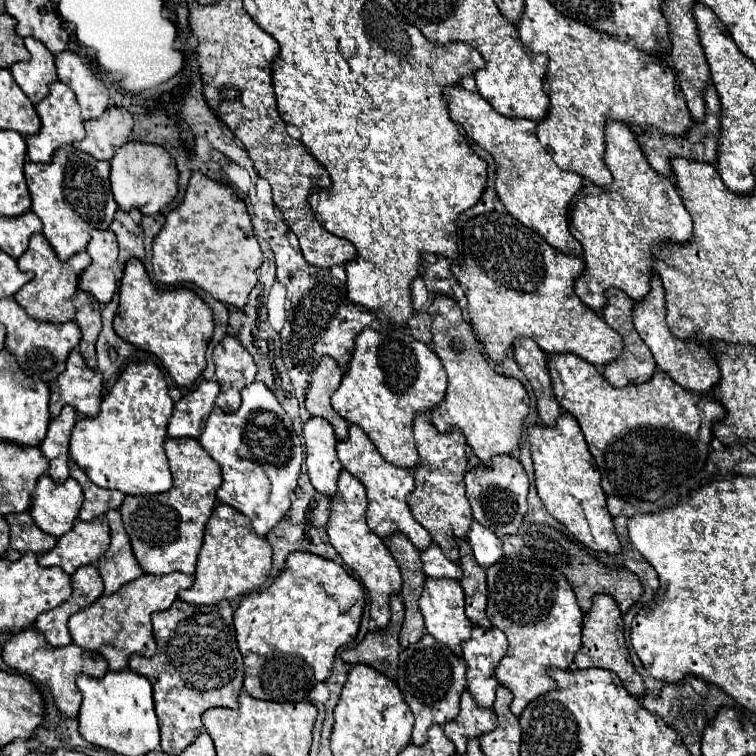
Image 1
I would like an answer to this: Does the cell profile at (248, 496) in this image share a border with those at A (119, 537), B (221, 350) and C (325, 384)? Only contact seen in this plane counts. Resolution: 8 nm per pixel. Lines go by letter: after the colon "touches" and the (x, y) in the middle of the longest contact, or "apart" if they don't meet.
A: apart
B: touches (240, 401)
C: apart

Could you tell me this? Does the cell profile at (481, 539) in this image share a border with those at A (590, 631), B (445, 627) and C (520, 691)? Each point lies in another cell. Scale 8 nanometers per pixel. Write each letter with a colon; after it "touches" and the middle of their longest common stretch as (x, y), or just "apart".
A: apart
B: apart
C: touches (495, 563)

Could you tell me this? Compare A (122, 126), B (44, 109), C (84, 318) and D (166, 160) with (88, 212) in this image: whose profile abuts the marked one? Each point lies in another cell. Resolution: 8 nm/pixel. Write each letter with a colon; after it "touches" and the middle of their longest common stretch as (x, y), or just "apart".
A: touches (89, 154)
B: touches (51, 155)
C: apart
D: touches (110, 185)

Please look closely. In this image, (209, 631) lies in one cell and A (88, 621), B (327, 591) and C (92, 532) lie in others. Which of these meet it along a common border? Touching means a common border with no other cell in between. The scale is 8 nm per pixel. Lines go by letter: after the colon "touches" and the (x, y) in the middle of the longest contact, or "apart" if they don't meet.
A: touches (152, 626)
B: touches (238, 649)
C: apart

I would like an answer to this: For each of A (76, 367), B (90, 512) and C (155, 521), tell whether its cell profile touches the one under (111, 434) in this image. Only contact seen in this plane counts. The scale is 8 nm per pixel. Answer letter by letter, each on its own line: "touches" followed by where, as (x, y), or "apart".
A: touches (97, 413)
B: touches (93, 481)
C: touches (170, 473)

